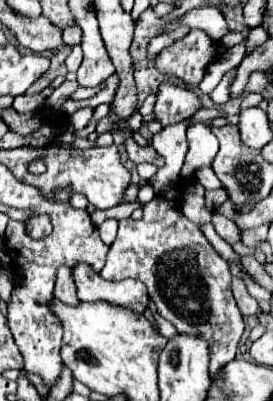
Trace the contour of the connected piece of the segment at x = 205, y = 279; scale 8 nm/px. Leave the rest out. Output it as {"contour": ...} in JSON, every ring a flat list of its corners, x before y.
{"contour":[[180,184,167,194,157,194,143,208,143,218,119,220,119,232,109,248,101,276,107,280,137,278,141,280,159,314,179,332,205,334,201,330,201,302,235,302,231,294,229,264,211,248,203,232,189,222,178,206]]}

